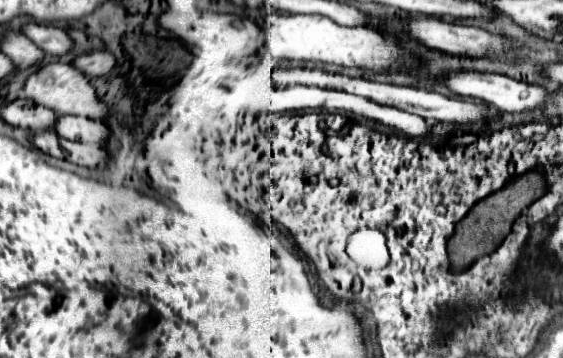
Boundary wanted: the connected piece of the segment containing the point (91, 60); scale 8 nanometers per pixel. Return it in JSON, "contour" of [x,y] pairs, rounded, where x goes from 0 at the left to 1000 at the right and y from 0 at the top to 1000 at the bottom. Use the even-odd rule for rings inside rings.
{"contour":[[[163,142],[131,165],[131,187],[153,215],[192,215],[206,187],[206,159],[195,142]]]}

